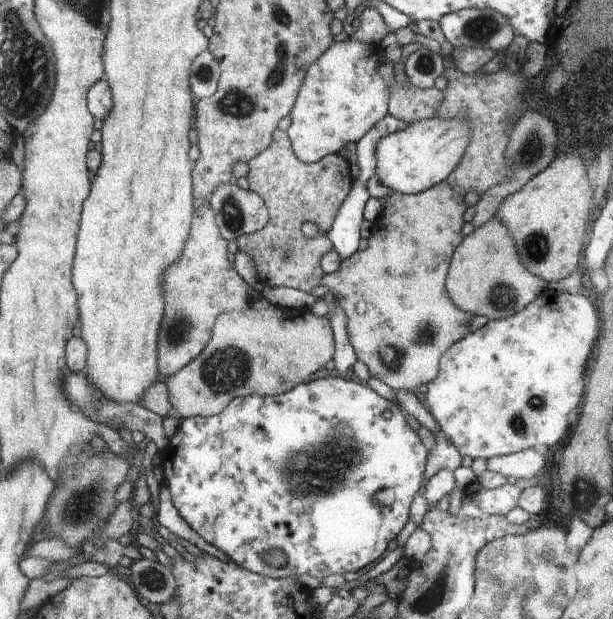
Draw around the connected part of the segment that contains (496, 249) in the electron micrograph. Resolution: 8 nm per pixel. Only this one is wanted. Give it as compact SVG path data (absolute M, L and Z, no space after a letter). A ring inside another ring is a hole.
M492 217L487 223L482 224L464 237L464 240L456 247L451 270L448 271L447 291L455 305L459 309L472 313L473 316L482 315L490 319L505 319L518 314L527 307L528 303L534 302L546 288L548 288L548 282L532 274L523 265L523 261L519 259L515 241L511 237L511 232L507 225L496 217Z

